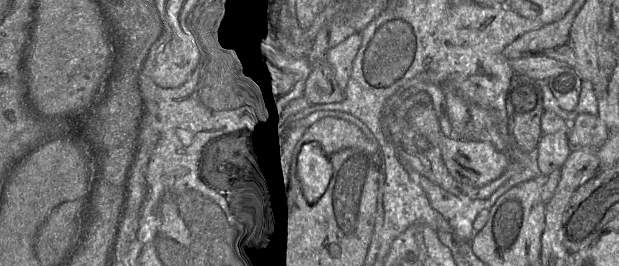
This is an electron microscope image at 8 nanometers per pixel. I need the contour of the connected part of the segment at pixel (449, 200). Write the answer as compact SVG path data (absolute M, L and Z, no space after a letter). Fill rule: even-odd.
M403 163L413 182L425 192L432 207L441 213L454 230L457 239L470 241L474 236L473 222L483 209L490 209L498 199L492 194L486 199L472 199L450 192Z

